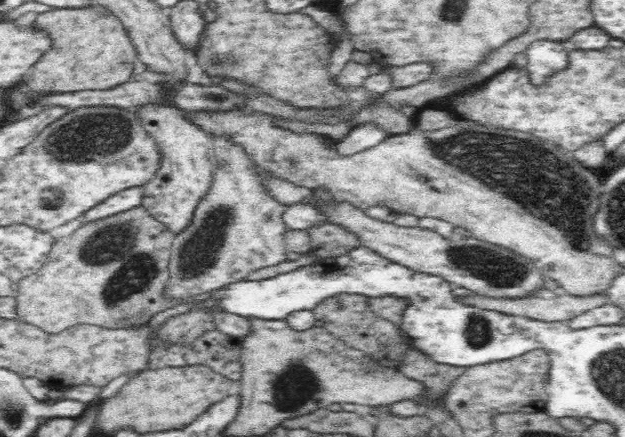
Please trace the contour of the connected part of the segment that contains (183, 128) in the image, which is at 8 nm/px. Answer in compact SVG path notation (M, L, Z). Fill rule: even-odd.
M143 105L143 107L135 110L141 118L141 123L144 124L145 131L148 131L149 135L152 135L158 141L157 144L161 148L161 154L164 155L164 158L161 159L160 170L157 171L151 181L147 181L142 186L140 206L151 217L154 217L163 226L166 226L168 231L174 235L180 234L181 231L187 229L187 226L191 225L197 205L201 203L201 199L209 193L209 189L213 185L214 166L211 160L209 160L212 138L203 133L196 125L189 123L184 118L182 110L176 107L171 107L170 105Z

